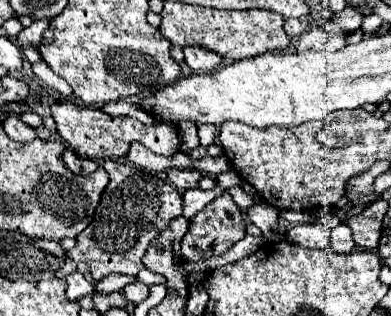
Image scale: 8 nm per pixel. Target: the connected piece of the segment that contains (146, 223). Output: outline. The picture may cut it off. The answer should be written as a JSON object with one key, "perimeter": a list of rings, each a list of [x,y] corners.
{"perimeter":[[[105,161],[103,167],[111,181],[103,191],[101,203],[97,205],[95,219],[77,237],[77,245],[69,251],[69,257],[75,263],[83,261],[89,265],[95,281],[101,281],[111,273],[137,275],[143,269],[141,257],[145,255],[151,239],[165,231],[171,219],[179,217],[183,211],[181,193],[167,181],[121,161]]]}

